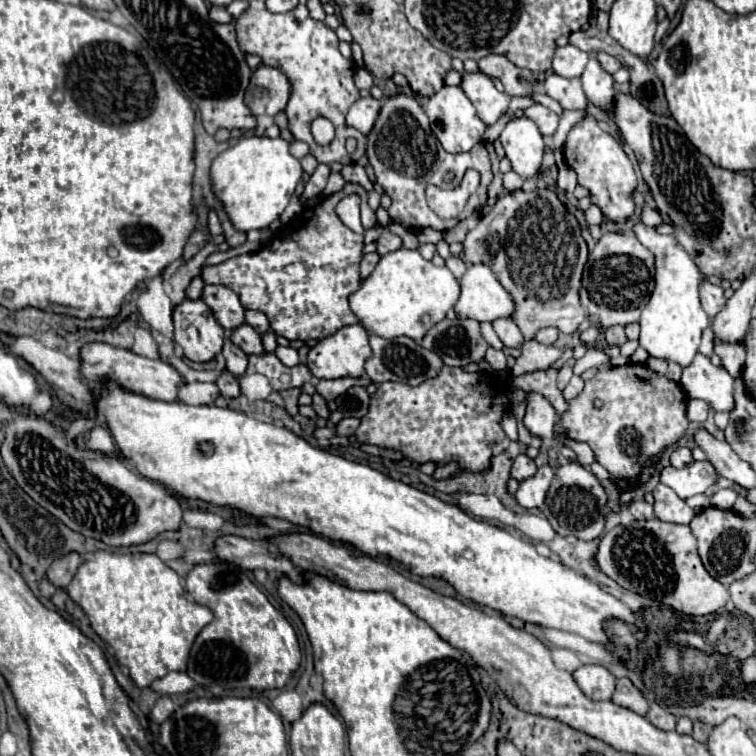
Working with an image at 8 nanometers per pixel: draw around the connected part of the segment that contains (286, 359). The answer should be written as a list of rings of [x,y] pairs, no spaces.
[[[277,347],[277,349],[275,349],[275,355],[277,355],[277,357],[281,359],[281,363],[287,365],[287,367],[295,367],[297,363],[301,363],[297,349],[291,349],[291,347]]]

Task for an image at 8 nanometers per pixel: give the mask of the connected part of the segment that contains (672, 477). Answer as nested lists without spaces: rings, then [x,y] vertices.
[[[707,459],[693,461],[683,471],[673,467],[665,467],[661,471],[661,483],[671,487],[681,499],[687,499],[697,493],[705,493],[705,489],[709,489],[717,481],[717,477],[719,477],[717,469]]]

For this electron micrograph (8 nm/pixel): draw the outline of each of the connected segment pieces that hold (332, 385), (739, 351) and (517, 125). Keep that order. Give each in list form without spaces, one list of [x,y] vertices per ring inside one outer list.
[[[345,377],[345,379],[333,379],[333,381],[321,379],[315,389],[317,389],[317,393],[319,393],[325,401],[335,401],[335,399],[337,399],[339,395],[343,395],[349,387],[355,387],[355,385],[367,387],[367,385],[371,385],[371,383],[373,383],[371,379],[361,379],[361,377],[359,377],[359,379]]]
[[[715,343],[715,351],[721,353],[723,367],[733,375],[741,375],[743,365],[733,365],[733,363],[743,363],[745,361],[745,347],[741,343]]]
[[[513,117],[501,131],[499,141],[505,147],[513,171],[517,171],[521,177],[527,179],[541,169],[545,143],[539,127],[529,117]]]

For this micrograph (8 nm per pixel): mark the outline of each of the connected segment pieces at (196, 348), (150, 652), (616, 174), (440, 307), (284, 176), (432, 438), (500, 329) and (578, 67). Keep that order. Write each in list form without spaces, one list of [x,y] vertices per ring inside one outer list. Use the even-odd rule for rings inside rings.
[[[185,299],[175,305],[173,323],[175,343],[183,347],[185,357],[191,361],[209,361],[221,351],[225,329],[217,323],[213,311],[203,299]]]
[[[95,551],[91,559],[83,561],[67,587],[69,597],[85,611],[91,621],[93,631],[113,647],[115,657],[121,665],[127,665],[131,671],[131,679],[137,687],[149,687],[153,679],[167,675],[169,671],[185,671],[189,649],[199,635],[199,631],[213,621],[213,613],[209,607],[193,603],[185,597],[185,589],[181,585],[179,575],[167,567],[157,555],[149,553],[107,553]]]
[[[585,115],[577,127],[573,127],[563,145],[567,165],[577,173],[577,183],[589,191],[591,203],[597,205],[607,221],[625,223],[635,213],[633,193],[637,189],[637,169],[619,141],[603,131],[593,115]]]
[[[399,249],[381,257],[373,273],[361,283],[361,289],[349,297],[351,311],[359,317],[369,335],[387,339],[405,335],[421,341],[431,327],[445,319],[445,313],[459,299],[459,279],[447,269],[423,259],[419,251]]]
[[[243,135],[237,145],[225,149],[223,153],[217,155],[217,159],[211,165],[211,179],[213,179],[213,191],[215,195],[223,201],[225,211],[231,219],[231,223],[239,231],[249,231],[249,229],[265,229],[269,227],[289,205],[297,183],[301,181],[303,169],[301,161],[291,155],[291,141],[285,141],[281,137],[265,137],[265,135]]]
[[[443,367],[439,377],[429,379],[417,387],[409,387],[405,383],[391,383],[391,381],[377,385],[377,391],[371,395],[369,413],[361,419],[361,425],[355,435],[359,443],[401,451],[407,459],[415,463],[435,461],[437,465],[445,465],[453,459],[461,465],[461,469],[483,471],[489,467],[489,459],[491,459],[489,443],[505,437],[499,425],[505,413],[505,403],[507,403],[505,393],[493,377],[481,381],[479,373],[465,373],[461,367]]]
[[[497,319],[497,321],[493,321],[493,329],[505,347],[521,347],[525,341],[525,337],[521,335],[521,331],[513,323],[513,319]]]
[[[573,45],[559,47],[553,55],[553,71],[565,79],[579,77],[587,65],[589,55]]]

